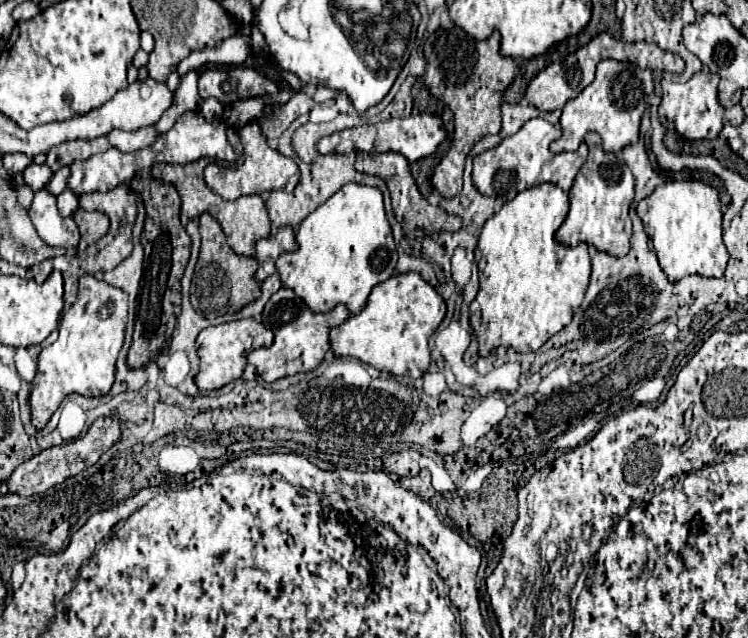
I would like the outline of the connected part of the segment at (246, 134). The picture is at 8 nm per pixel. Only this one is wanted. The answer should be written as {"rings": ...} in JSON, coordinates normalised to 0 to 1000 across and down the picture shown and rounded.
{"rings":[[[336,190],[336,193],[325,196],[320,202],[320,215],[322,215],[325,243],[328,243],[328,252],[320,265],[279,265],[279,262],[274,262],[274,287],[285,303],[298,309],[301,315],[311,315],[322,306],[341,306],[341,303],[365,299],[365,296],[389,299],[400,287],[397,259],[392,255],[392,249],[378,246],[373,237],[368,237],[357,227],[354,215],[349,212],[346,193]]]}

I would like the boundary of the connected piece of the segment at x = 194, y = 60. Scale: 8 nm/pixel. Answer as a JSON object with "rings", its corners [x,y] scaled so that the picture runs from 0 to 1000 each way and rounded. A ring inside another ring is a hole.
{"rings":[[[311,55],[303,64],[298,64],[287,77],[274,77],[274,80],[261,80],[253,89],[247,89],[237,102],[237,118],[245,121],[255,108],[263,108],[271,99],[303,99],[303,102],[322,102],[336,74],[336,58],[333,55]]]}

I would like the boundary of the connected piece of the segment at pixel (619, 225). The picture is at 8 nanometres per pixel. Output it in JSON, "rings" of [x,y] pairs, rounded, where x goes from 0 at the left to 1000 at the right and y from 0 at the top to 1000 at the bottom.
{"rings":[[[785,208],[782,224],[787,230],[785,255],[769,277],[769,287],[761,299],[761,337],[742,365],[742,375],[750,384],[785,381],[809,393],[820,403],[833,403],[841,393],[844,375],[844,343],[841,328],[846,315],[846,274],[844,265],[828,252],[820,240],[809,240],[803,230],[803,215],[798,208]]]}

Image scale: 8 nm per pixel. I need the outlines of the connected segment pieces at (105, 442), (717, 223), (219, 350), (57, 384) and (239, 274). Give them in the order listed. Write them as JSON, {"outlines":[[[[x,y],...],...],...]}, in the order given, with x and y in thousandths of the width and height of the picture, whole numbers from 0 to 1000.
{"outlines":[[[[132,654],[130,660],[124,660],[124,666],[119,669],[119,676],[106,685],[103,691],[98,694],[90,694],[90,697],[82,697],[82,701],[68,701],[68,704],[60,704],[57,710],[47,713],[44,719],[39,723],[31,723],[15,745],[12,751],[7,754],[12,773],[20,773],[20,776],[28,776],[28,779],[41,779],[47,773],[57,773],[63,770],[66,763],[76,760],[76,757],[84,757],[90,748],[98,748],[103,741],[108,741],[111,735],[122,732],[124,726],[130,726],[130,719],[135,716],[138,707],[143,707],[151,694],[159,691],[162,685],[162,660],[159,657],[148,657],[148,654]]],[[[928,281],[892,284],[852,321],[852,337],[897,444],[926,428],[937,434],[964,434],[969,428],[975,397],[965,375],[965,318],[951,290]]],[[[322,500],[322,503],[295,506],[290,513],[271,516],[261,534],[263,556],[266,556],[266,585],[261,588],[261,603],[266,607],[266,613],[295,610],[298,603],[322,591],[330,572],[330,556],[338,547],[360,544],[362,538],[365,538],[365,522],[338,500]]],[[[111,431],[106,437],[103,472],[82,494],[76,534],[57,544],[49,560],[49,588],[41,597],[39,619],[41,663],[49,676],[66,663],[68,650],[90,619],[106,616],[111,622],[138,622],[146,616],[154,594],[154,563],[164,544],[167,506],[170,459],[124,431]]],[[[271,334],[266,340],[266,365],[269,365],[269,397],[261,415],[255,450],[258,484],[269,487],[277,500],[287,500],[295,491],[317,491],[320,484],[338,475],[349,462],[349,450],[341,440],[344,406],[311,397],[301,381],[301,365],[295,362],[295,353],[279,334]]]]}

